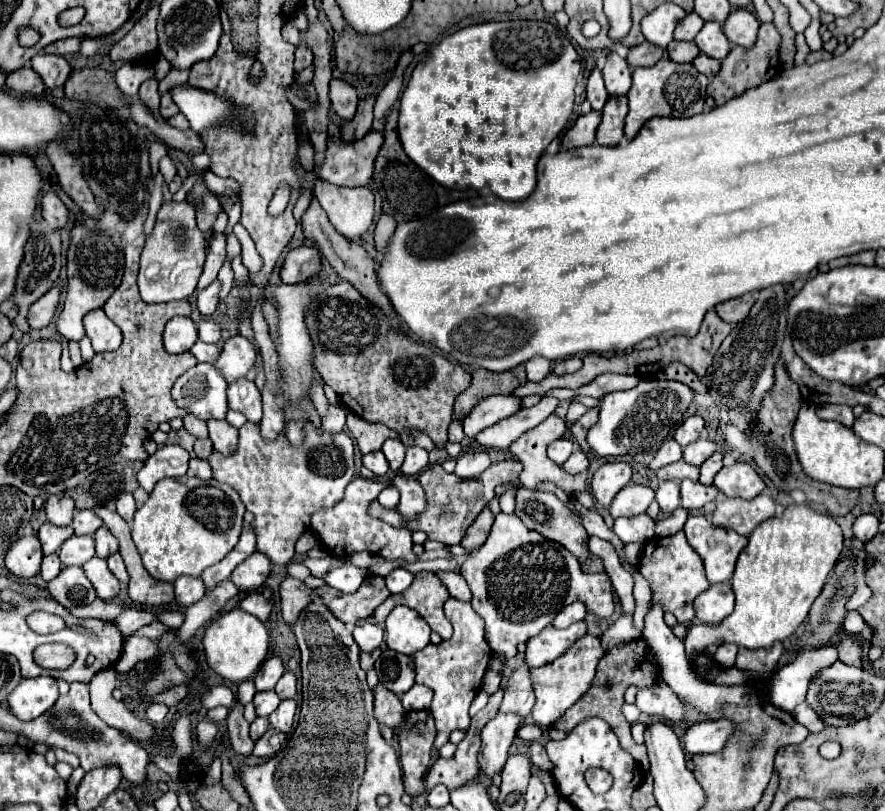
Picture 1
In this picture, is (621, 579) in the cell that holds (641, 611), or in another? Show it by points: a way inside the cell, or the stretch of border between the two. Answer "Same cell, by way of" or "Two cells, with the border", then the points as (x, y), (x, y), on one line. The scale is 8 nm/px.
Two cells, with the border (621, 560), (622, 565), (630, 573), (632, 573), (634, 577), (635, 584), (633, 588), (633, 597), (635, 598), (635, 611), (633, 614)

